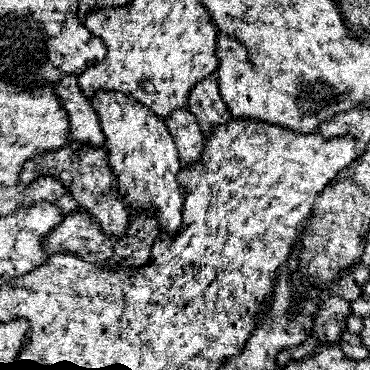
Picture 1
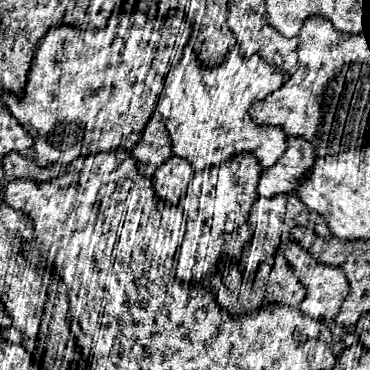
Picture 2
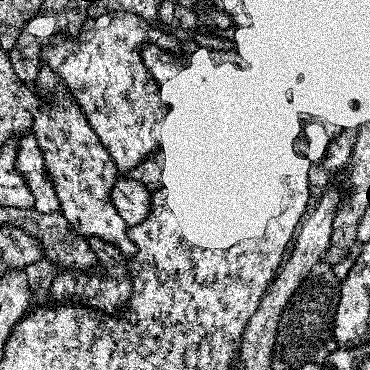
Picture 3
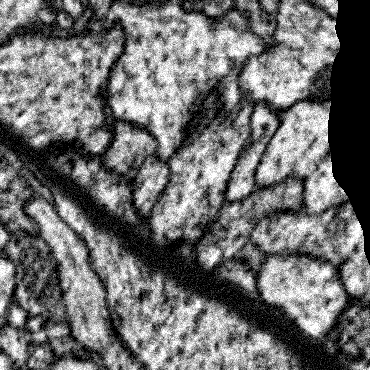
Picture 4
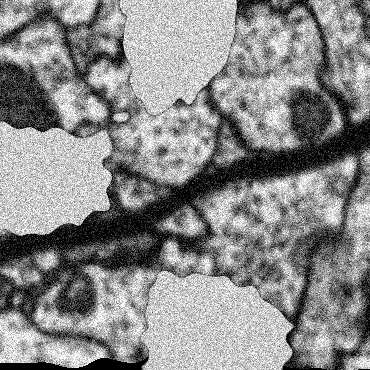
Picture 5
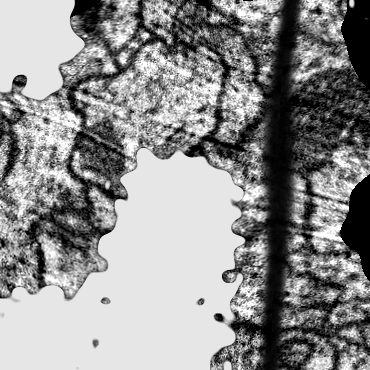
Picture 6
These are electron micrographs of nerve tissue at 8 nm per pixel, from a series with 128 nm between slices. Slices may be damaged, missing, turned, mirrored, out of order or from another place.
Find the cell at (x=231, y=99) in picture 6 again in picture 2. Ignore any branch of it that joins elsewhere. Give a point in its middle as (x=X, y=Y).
(x=205, y=8)

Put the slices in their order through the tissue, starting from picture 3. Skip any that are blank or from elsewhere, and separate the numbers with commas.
3, 4, 1, 2, 5, 6

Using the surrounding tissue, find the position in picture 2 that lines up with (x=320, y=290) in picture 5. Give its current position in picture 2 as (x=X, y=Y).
(x=65, y=352)

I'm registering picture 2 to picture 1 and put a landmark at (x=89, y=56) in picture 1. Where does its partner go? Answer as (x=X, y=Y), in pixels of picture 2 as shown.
(x=275, y=103)

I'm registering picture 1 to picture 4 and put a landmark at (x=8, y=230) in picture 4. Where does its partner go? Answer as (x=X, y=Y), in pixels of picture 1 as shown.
(x=360, y=228)

